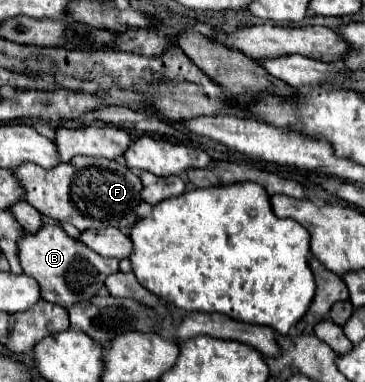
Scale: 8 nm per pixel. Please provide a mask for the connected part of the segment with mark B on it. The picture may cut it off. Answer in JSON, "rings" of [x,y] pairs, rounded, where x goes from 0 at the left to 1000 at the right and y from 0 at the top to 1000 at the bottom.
{"rings":[[[118,589],[96,615],[74,610],[74,620],[52,631],[52,683],[63,709],[101,730],[118,783],[178,809],[195,809],[200,798],[260,777],[288,730],[321,709],[326,688],[321,678],[293,678],[271,662],[255,662],[255,652],[244,652],[238,641],[195,626],[162,589]]]}

